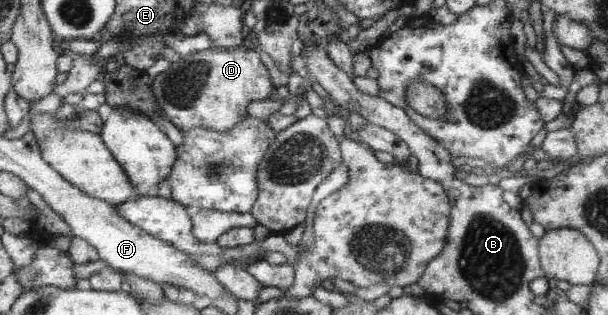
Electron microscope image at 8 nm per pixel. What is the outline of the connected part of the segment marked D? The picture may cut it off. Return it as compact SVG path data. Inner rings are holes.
M256 46L213 47L177 57L169 69L152 78L151 90L163 115L182 133L197 127L211 131L236 128L254 100L269 99L275 86Z

